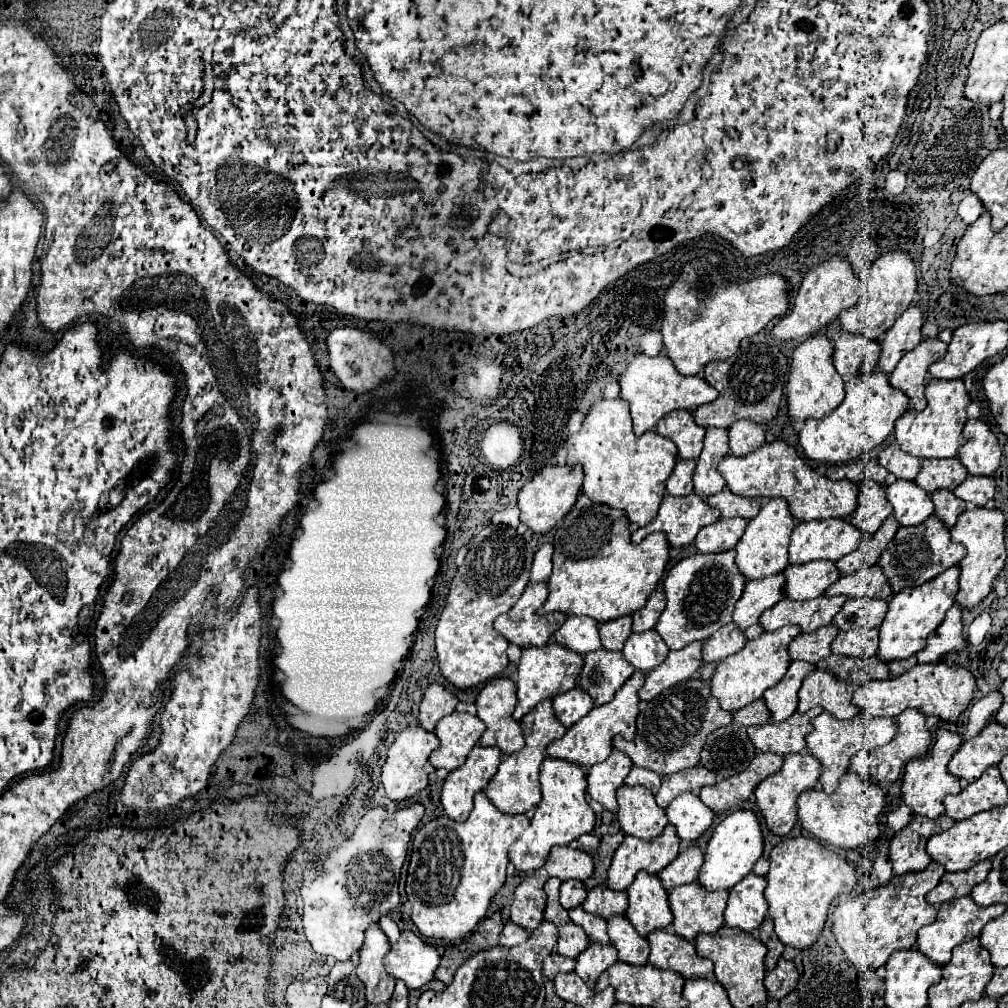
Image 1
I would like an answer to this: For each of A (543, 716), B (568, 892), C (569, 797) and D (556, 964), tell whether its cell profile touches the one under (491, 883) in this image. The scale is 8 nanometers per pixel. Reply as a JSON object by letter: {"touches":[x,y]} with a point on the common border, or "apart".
{"A":{"touches":[499,810]},"B":"apart","C":{"touches":[517,838]},"D":"apart"}

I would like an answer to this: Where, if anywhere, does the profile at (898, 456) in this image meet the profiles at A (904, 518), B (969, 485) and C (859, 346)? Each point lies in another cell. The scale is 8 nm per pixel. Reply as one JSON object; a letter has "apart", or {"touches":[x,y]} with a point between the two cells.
{"A":{"touches":[906,479]},"B":"apart","C":"apart"}

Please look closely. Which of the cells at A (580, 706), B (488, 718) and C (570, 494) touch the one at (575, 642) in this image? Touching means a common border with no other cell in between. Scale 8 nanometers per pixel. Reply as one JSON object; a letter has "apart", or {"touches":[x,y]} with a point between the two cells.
{"A":"apart","B":"apart","C":"apart"}

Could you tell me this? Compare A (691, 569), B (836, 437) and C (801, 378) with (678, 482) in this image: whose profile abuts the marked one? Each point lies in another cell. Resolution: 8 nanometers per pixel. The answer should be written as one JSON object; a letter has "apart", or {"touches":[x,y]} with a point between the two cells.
{"A":"apart","B":"apart","C":"apart"}

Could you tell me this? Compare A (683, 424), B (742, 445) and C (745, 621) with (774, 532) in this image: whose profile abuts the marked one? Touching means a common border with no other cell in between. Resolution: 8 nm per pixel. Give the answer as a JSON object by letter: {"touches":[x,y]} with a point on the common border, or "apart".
{"A":"apart","B":"apart","C":{"touches":[764,577]}}

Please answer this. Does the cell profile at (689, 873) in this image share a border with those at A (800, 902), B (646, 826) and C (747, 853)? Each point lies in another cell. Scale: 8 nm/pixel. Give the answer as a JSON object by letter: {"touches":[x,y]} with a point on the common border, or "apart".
{"A":"apart","B":"apart","C":{"touches":[701,866]}}

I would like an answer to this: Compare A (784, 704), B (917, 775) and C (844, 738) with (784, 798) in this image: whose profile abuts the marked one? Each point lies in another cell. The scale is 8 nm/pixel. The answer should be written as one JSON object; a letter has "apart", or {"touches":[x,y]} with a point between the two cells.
{"A":"apart","B":"apart","C":{"touches":[819,765]}}

